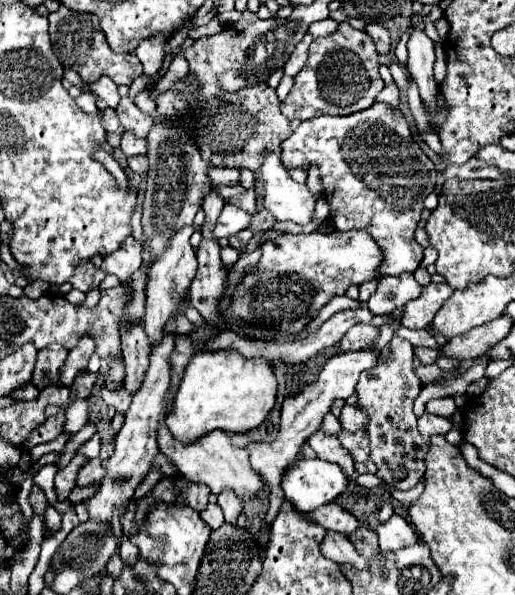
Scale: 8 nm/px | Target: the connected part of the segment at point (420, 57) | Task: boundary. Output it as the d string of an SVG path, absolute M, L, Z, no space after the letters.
M415 27L411 31L409 41L407 41L407 51L409 51L407 71L411 73L411 77L419 85L421 99L427 105L429 113L433 113L437 107L437 95L439 95L439 85L433 79L435 43L425 35L425 31Z

